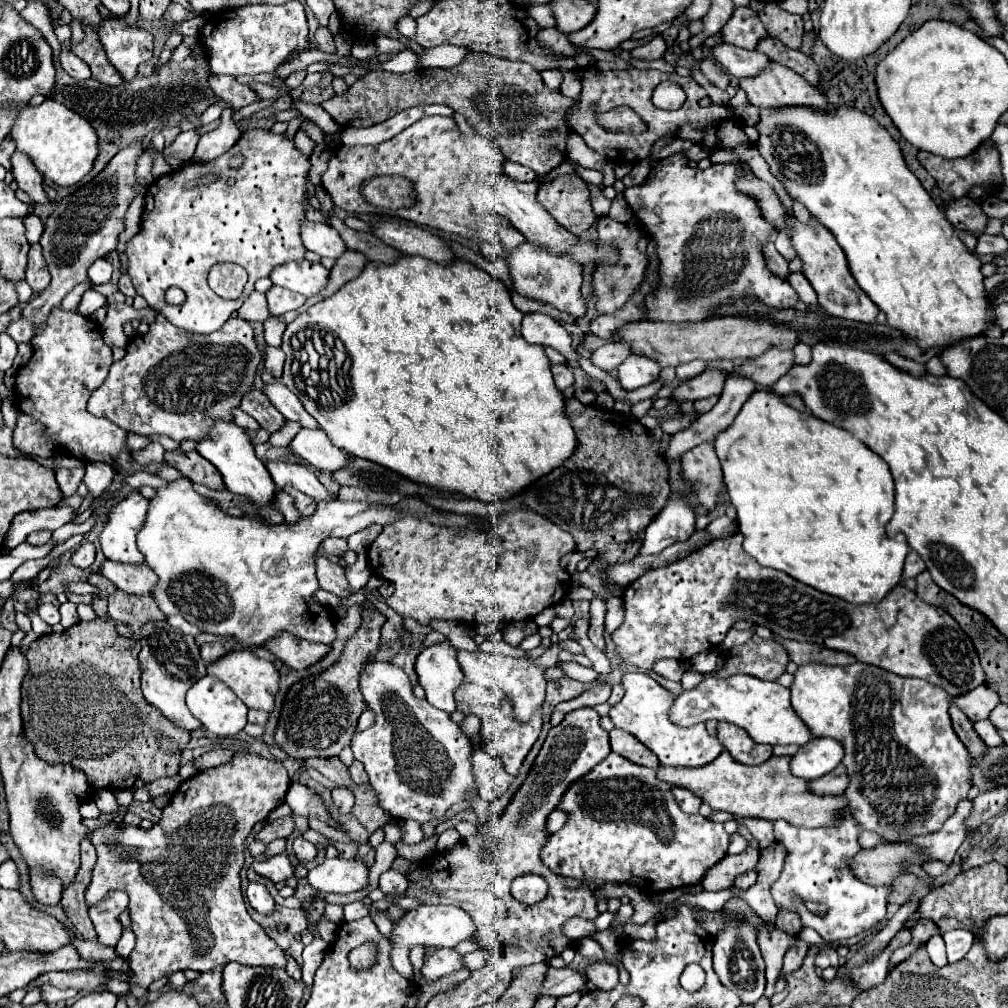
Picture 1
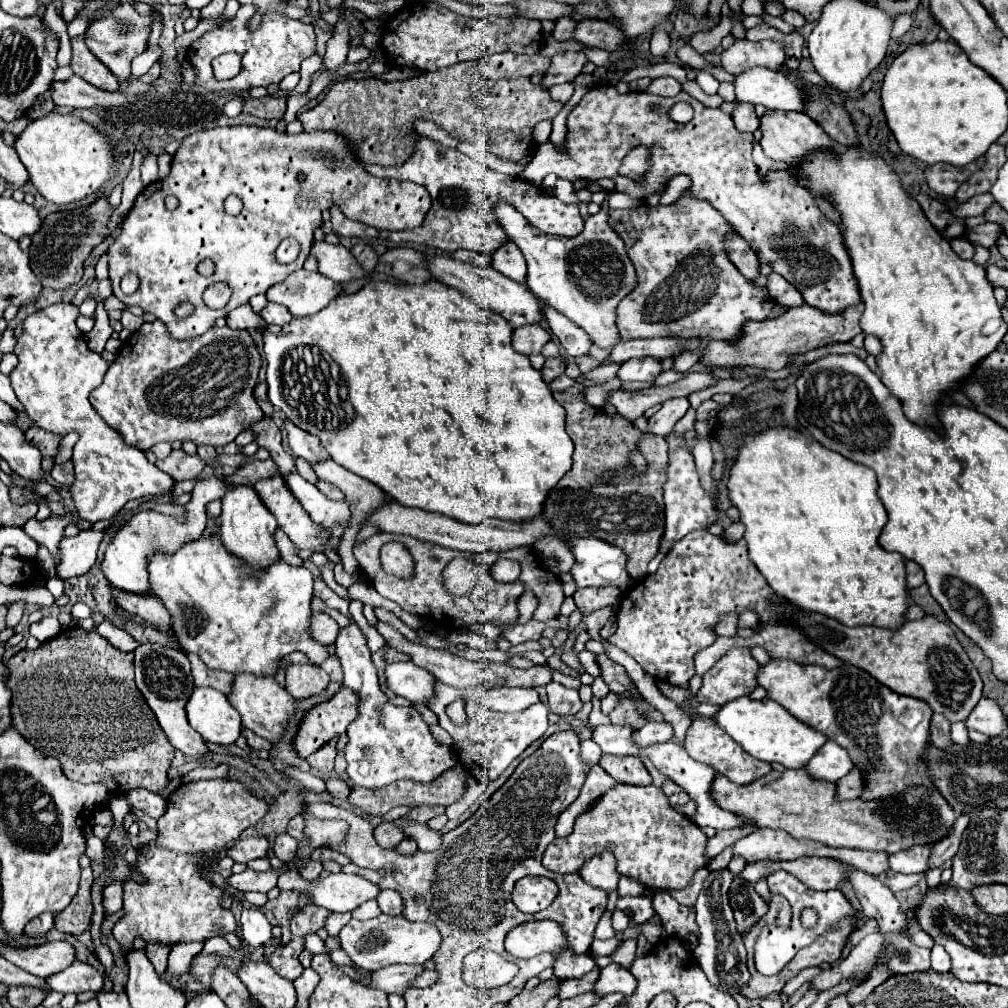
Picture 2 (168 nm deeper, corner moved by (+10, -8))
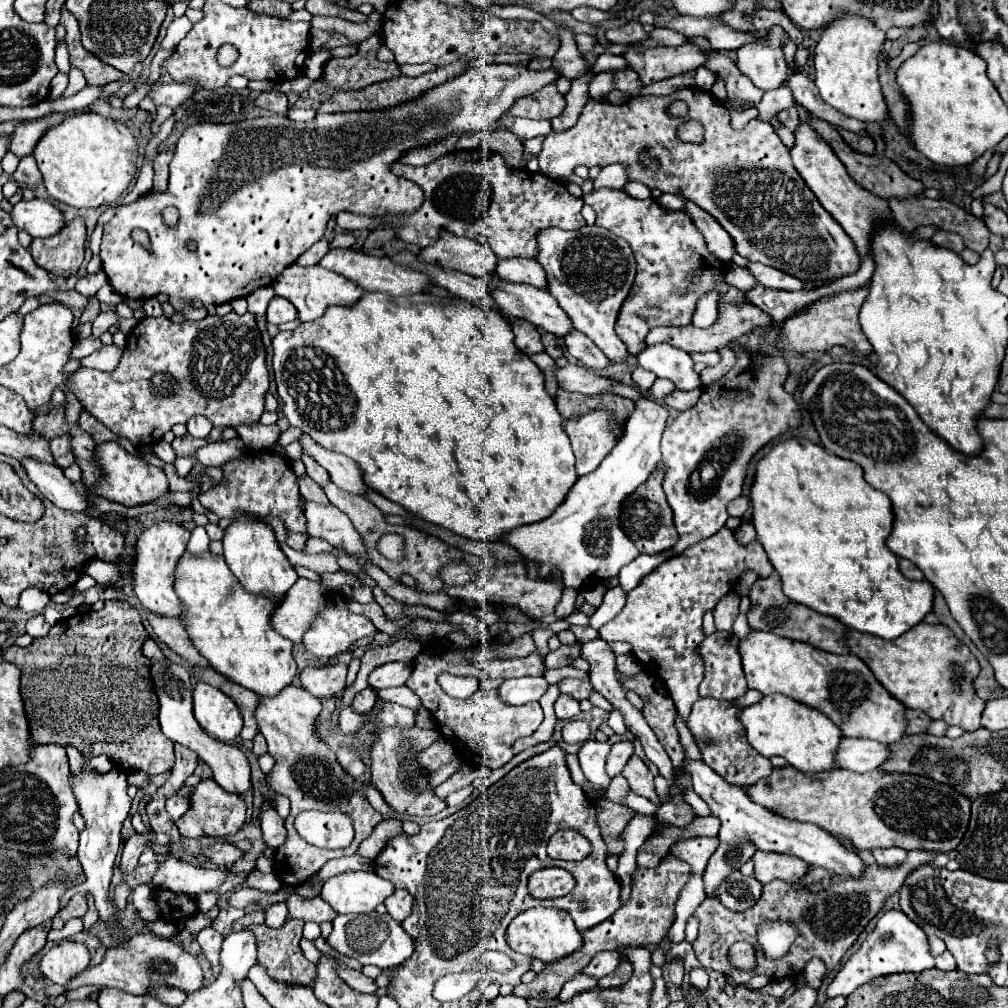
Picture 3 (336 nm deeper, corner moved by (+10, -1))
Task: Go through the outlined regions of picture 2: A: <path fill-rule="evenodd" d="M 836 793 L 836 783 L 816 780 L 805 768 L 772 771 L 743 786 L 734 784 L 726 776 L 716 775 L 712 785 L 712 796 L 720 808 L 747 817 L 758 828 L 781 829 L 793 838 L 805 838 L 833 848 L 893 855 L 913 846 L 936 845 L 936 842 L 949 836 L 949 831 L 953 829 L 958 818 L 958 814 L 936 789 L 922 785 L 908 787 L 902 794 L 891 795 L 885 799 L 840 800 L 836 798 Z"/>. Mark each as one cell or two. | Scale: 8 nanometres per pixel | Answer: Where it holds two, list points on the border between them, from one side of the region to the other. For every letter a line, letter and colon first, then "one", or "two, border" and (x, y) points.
A: one

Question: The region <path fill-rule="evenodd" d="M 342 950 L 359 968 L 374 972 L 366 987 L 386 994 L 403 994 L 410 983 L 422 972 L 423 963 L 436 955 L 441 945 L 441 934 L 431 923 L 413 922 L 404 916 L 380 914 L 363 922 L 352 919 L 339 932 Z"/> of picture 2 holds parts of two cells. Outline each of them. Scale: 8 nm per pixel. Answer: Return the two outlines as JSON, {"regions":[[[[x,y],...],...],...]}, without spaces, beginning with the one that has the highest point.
{"regions":[[[[380,914],[363,922],[352,919],[339,932],[342,950],[359,968],[376,972],[394,964],[423,965],[436,955],[441,945],[441,934],[431,923],[413,922],[404,916]]],[[[394,964],[376,970],[365,985],[386,994],[403,994],[422,972],[424,972],[422,965]]]]}

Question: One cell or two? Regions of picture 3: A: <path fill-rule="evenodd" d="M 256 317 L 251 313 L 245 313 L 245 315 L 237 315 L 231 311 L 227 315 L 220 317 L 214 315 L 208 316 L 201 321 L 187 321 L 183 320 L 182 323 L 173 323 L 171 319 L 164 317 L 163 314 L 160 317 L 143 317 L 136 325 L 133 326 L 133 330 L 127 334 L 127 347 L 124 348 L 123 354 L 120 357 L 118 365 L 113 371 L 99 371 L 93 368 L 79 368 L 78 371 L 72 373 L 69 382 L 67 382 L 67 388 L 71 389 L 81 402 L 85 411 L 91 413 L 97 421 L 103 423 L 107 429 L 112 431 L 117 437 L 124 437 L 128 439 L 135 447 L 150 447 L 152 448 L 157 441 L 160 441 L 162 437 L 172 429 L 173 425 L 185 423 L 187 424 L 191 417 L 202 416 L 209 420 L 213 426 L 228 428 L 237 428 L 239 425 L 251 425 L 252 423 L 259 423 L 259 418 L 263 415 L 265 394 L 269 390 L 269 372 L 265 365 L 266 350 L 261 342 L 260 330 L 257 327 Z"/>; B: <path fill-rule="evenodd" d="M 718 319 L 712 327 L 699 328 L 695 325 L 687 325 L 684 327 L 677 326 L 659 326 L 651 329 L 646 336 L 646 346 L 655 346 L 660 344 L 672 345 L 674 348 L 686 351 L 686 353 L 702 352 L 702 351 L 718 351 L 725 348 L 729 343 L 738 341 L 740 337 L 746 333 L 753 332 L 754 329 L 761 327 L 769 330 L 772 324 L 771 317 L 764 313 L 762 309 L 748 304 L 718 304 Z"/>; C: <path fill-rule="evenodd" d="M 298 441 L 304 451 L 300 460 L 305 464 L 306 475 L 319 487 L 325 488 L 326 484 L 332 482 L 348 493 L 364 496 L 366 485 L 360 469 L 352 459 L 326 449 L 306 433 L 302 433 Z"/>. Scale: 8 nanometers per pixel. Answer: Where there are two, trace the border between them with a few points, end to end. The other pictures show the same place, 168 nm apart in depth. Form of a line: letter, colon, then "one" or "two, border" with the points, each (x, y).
A: one
B: one
C: two, border (304, 453), (328, 472), (331, 481)

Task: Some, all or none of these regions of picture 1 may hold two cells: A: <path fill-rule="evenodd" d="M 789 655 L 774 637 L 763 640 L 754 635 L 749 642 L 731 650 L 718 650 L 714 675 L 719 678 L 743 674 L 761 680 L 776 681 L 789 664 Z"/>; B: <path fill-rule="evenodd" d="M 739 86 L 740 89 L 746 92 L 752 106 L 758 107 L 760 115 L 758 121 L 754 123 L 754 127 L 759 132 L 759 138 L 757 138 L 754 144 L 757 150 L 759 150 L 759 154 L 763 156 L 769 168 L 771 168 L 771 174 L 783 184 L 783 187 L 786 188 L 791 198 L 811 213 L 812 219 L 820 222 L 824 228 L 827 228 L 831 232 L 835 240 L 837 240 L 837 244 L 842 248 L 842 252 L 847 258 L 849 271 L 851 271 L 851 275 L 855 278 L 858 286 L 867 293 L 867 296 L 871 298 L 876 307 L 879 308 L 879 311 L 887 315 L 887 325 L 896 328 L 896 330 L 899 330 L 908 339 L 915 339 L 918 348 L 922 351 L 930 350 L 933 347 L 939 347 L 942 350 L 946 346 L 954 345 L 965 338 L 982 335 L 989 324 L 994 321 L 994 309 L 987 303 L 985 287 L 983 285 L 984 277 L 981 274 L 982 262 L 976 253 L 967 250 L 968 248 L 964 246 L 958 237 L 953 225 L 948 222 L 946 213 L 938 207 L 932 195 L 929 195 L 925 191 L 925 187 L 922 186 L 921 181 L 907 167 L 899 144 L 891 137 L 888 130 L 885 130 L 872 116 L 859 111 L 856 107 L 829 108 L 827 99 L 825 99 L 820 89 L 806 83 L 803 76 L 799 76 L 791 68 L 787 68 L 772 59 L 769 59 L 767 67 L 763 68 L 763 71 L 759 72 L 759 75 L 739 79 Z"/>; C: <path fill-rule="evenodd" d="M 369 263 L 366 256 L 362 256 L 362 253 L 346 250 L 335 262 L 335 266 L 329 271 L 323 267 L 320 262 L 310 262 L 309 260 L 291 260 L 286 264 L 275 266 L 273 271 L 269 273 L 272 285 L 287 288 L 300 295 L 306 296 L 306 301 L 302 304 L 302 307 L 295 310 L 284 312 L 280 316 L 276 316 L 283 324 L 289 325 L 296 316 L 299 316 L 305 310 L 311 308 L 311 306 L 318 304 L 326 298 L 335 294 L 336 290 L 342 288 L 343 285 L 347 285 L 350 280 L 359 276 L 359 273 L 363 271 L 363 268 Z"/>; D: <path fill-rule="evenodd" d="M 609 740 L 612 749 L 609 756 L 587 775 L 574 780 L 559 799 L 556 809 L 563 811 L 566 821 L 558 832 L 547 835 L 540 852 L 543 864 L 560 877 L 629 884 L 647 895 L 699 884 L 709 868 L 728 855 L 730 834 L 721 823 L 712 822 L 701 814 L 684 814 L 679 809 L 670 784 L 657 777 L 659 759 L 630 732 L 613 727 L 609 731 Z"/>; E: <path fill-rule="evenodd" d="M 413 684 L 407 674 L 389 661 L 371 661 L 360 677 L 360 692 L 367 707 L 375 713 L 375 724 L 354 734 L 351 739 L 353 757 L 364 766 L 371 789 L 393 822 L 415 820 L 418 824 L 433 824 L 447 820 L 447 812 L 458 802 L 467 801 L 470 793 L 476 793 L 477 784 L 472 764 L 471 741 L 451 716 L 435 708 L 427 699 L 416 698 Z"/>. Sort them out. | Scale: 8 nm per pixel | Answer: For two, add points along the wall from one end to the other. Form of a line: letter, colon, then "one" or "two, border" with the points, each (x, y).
A: one
B: two, border (758, 107), (811, 106), (818, 110), (829, 109)
C: two, border (330, 271), (326, 284), (321, 290), (306, 298)
D: two, border (612, 751), (638, 764), (655, 769)
E: one

